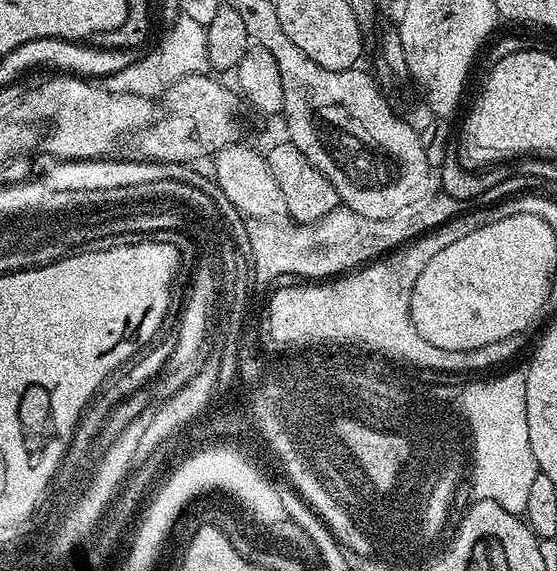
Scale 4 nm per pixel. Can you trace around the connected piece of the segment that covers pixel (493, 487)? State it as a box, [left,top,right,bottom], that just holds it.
[465,369,539,516]

